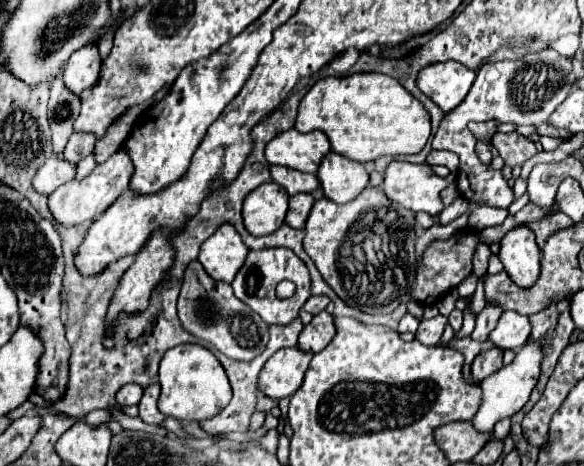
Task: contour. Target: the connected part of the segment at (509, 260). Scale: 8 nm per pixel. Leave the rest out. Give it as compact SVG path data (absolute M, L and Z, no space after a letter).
M522 226L504 236L500 242L500 262L514 284L520 288L534 286L540 276L540 248L534 232Z

